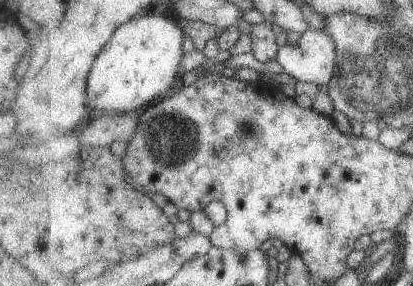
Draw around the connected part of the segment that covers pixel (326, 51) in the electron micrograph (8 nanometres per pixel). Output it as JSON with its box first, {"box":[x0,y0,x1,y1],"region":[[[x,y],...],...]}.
{"box":[276,30,337,85],"region":[[[308,30],[293,45],[282,46],[276,61],[297,81],[329,85],[337,66],[337,45],[328,32]]]}

